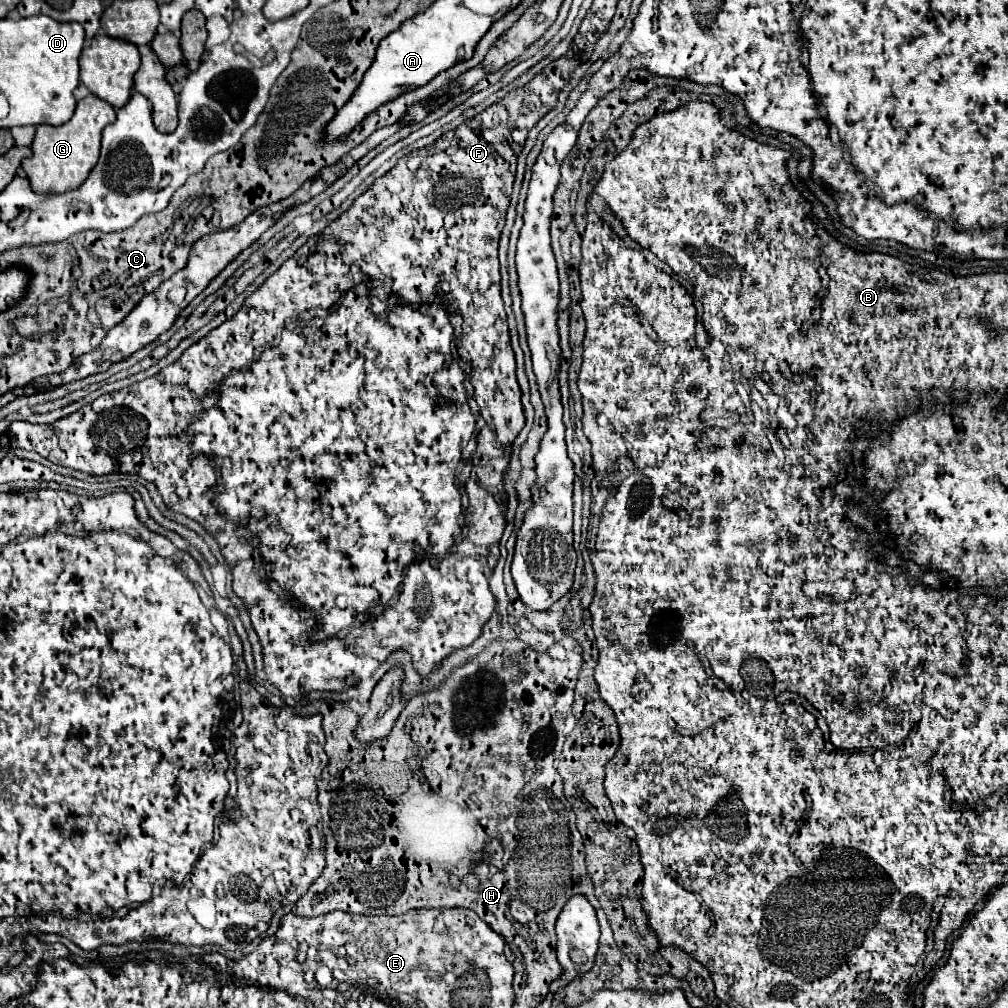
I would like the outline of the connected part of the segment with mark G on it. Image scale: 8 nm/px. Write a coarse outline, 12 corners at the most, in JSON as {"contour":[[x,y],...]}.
{"contour":[[90,94],[38,126],[22,160],[38,194],[80,188],[114,108]]}

